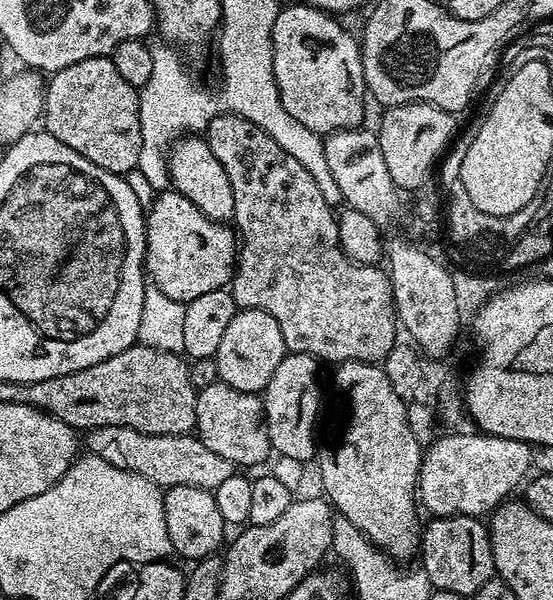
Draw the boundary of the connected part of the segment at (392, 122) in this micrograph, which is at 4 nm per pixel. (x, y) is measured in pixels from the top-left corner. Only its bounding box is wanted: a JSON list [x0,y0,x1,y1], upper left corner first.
[375,102,457,191]

